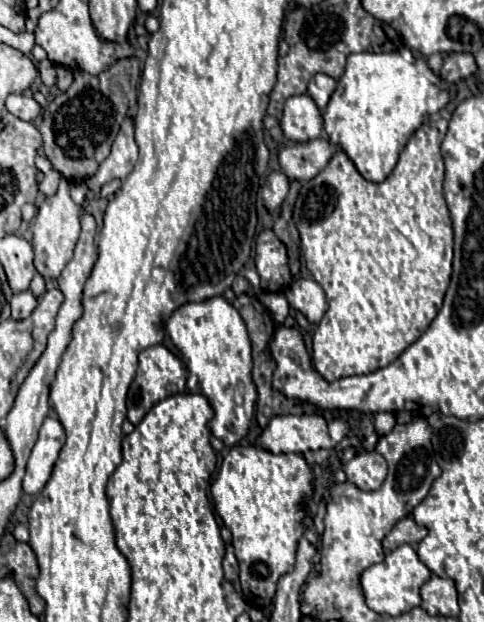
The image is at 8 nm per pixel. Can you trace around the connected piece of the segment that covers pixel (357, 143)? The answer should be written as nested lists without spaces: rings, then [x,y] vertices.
[[[406,46],[388,54],[350,54],[346,62],[346,72],[330,98],[330,106],[326,106],[324,110],[324,126],[330,142],[338,144],[348,154],[348,158],[354,162],[354,166],[366,180],[382,182],[396,166],[398,154],[406,146],[414,130],[418,130],[418,126],[428,118],[428,114],[436,114],[440,108],[444,108],[448,100],[450,94],[444,88],[442,78],[428,68],[424,56],[412,54],[412,50]]]

